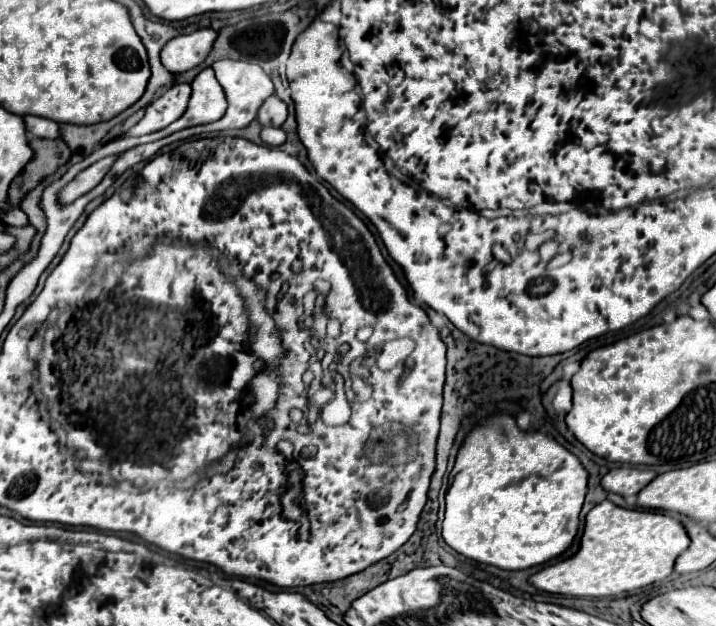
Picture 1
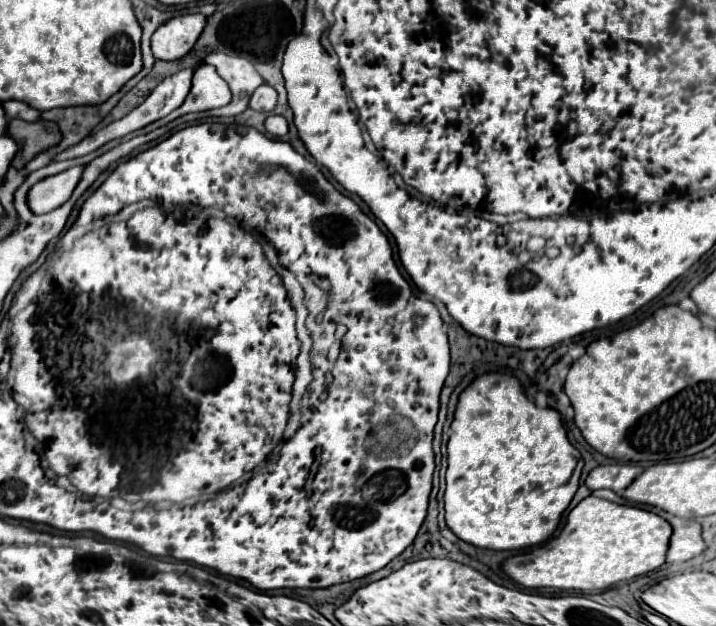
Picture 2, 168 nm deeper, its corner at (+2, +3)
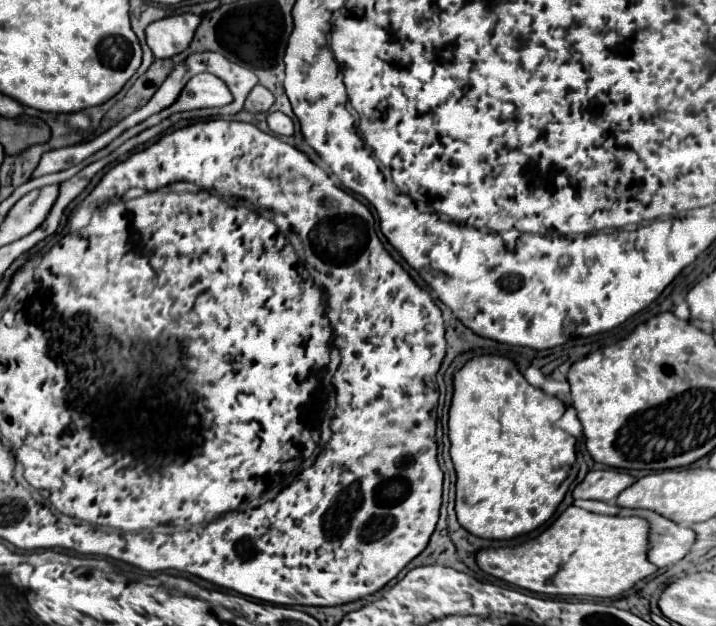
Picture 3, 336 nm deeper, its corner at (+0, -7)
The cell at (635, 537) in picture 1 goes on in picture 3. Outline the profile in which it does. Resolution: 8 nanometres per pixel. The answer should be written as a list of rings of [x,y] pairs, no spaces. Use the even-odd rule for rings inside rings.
[[[569,506],[539,538],[513,548],[481,550],[477,564],[483,572],[535,594],[613,598],[657,570],[647,558],[649,530],[649,522],[639,516],[605,516]]]

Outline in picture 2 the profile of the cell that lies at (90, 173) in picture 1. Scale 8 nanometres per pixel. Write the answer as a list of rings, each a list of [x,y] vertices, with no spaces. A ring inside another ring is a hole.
[[[73,166],[61,174],[43,178],[41,182],[33,184],[27,192],[27,206],[33,214],[45,214],[61,206],[69,200],[71,192],[75,190],[79,178],[81,178],[83,166]]]

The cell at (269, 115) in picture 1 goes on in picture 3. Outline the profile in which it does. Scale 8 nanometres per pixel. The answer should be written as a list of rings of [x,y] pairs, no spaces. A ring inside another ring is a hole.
[[[259,86],[251,90],[251,94],[247,96],[247,104],[245,104],[245,110],[253,112],[253,114],[259,114],[259,112],[269,112],[269,108],[273,106],[275,98],[273,94],[265,88],[265,86]]]

